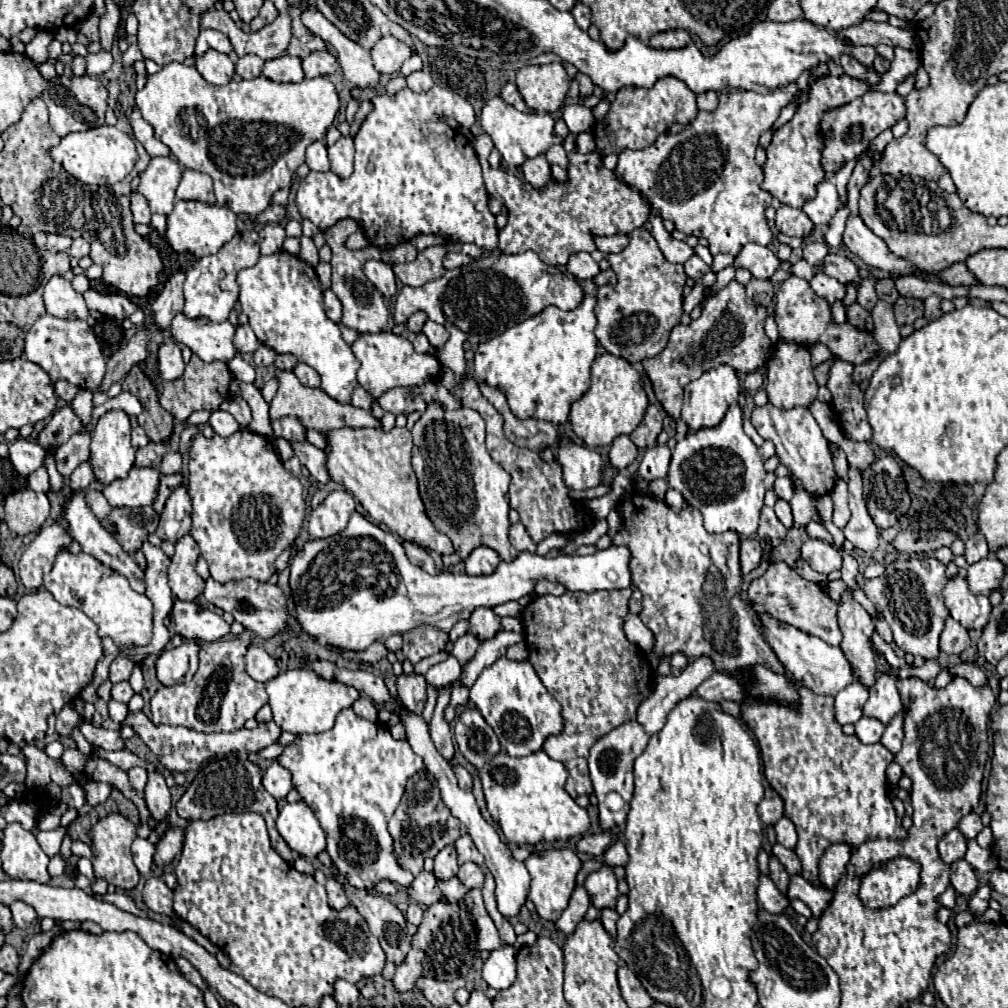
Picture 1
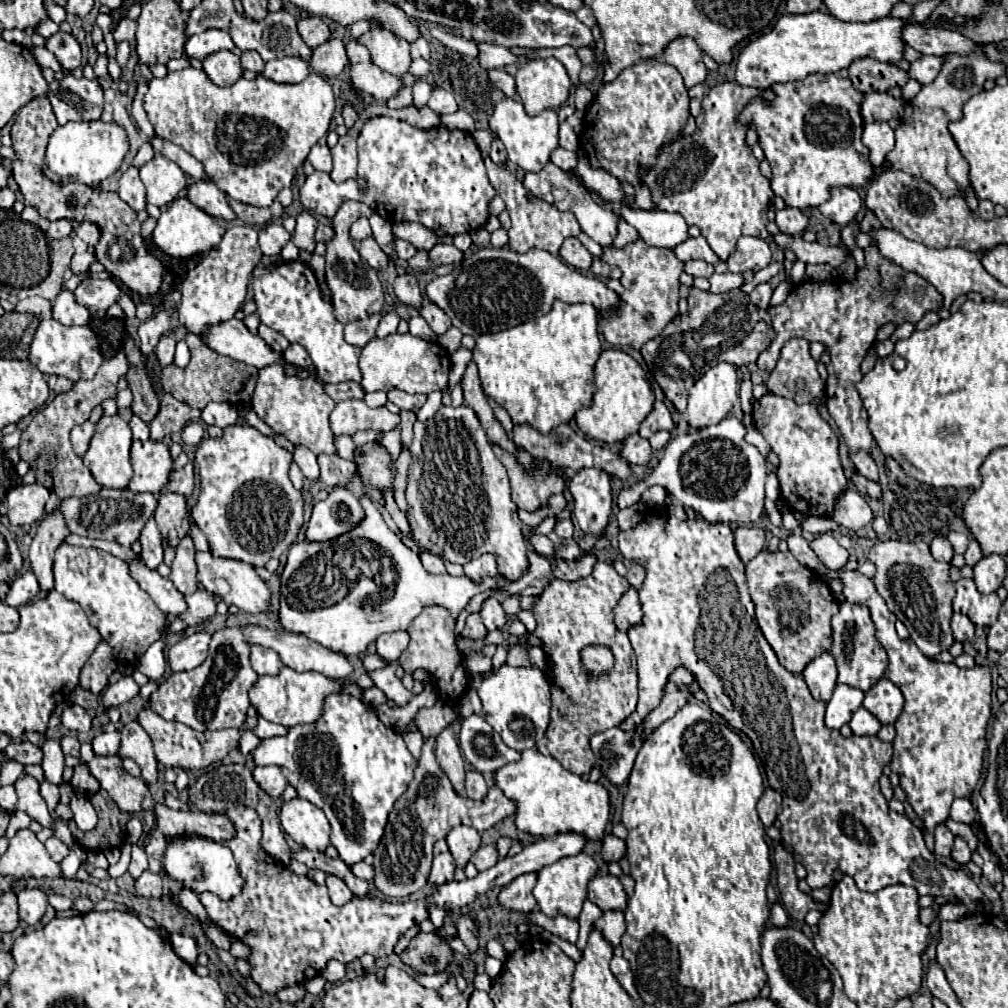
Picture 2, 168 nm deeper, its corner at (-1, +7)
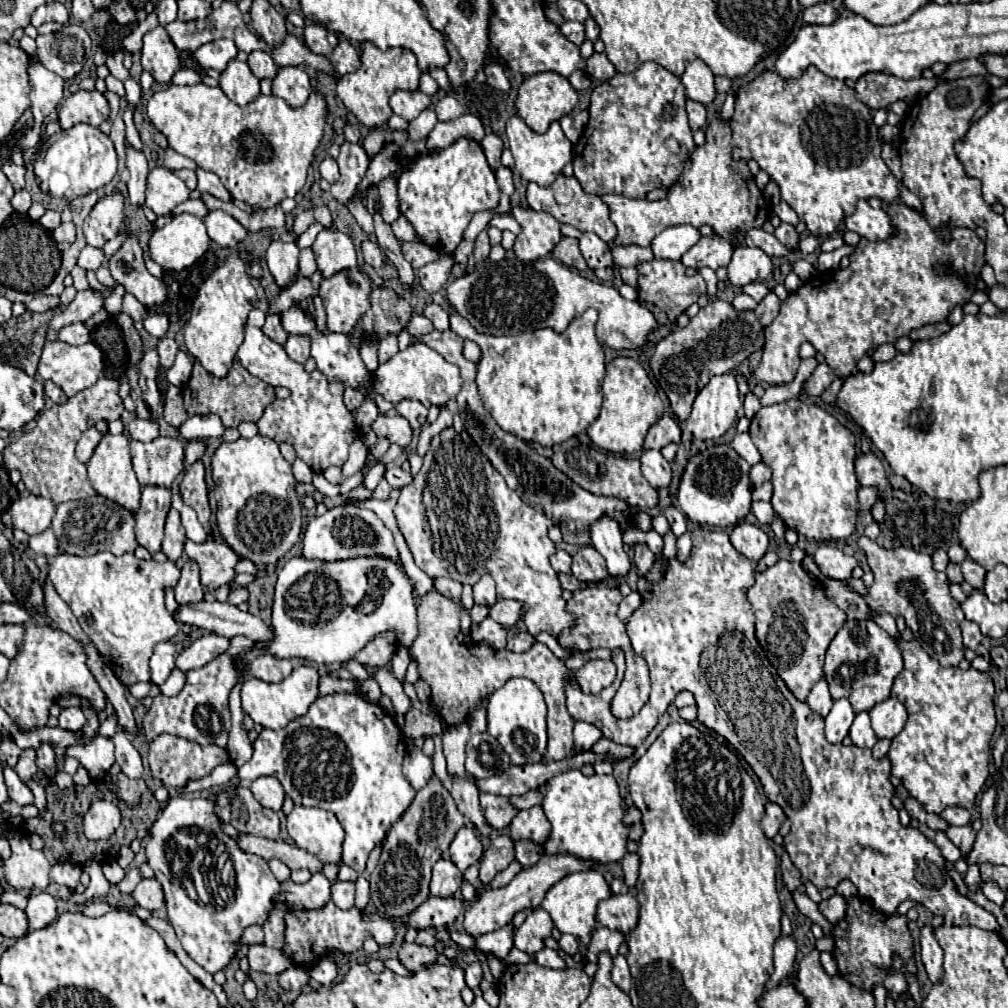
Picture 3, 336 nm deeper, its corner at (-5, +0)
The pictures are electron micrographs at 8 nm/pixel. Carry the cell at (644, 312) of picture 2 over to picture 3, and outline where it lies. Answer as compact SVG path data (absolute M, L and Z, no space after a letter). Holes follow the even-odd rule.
M649 260L649 262L641 262L637 266L637 274L639 274L639 304L643 308L647 308L649 312L653 312L655 320L657 320L657 328L653 332L649 332L647 336L647 344L641 346L641 352L647 352L649 348L653 348L659 340L663 340L677 324L677 316L683 314L693 302L697 302L697 296L706 295L706 283L699 273L693 276L685 274L685 266L677 260Z

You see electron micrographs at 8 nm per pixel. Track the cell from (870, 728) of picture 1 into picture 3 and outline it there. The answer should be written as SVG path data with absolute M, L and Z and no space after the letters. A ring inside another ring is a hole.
M859 712L855 716L855 722L849 730L849 736L853 740L855 746L865 746L865 748L873 748L873 744L877 742L877 736L871 728L871 720L869 720L869 712Z

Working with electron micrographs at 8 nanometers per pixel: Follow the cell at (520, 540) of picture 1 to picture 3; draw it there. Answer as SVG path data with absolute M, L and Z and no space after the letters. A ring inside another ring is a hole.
M561 548L551 556L551 566L553 566L555 572L569 574L569 564L571 564L571 556L565 550L561 550Z

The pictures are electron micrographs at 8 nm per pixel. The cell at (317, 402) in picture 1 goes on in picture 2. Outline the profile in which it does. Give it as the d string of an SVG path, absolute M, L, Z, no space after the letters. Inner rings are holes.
M347 399L337 403L331 413L331 429L335 435L353 435L355 431L381 431L387 433L399 425L399 415L387 407L371 409L363 399Z

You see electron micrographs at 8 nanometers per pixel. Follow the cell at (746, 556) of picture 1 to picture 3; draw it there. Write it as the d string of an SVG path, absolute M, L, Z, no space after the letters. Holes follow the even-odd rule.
M739 522L731 532L731 544L749 560L759 562L769 548L769 536L755 524Z

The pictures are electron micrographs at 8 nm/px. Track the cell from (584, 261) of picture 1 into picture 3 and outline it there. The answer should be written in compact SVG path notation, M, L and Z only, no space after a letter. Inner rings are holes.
M561 238L557 248L553 248L553 258L559 260L561 264L575 268L575 270L587 270L587 262L579 250L579 240L577 238Z

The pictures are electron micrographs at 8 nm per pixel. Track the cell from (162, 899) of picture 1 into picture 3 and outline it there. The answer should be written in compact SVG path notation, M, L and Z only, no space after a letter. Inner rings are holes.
M155 878L141 880L141 884L135 888L135 892L131 896L145 910L159 910L165 904L163 888L161 888L161 884Z

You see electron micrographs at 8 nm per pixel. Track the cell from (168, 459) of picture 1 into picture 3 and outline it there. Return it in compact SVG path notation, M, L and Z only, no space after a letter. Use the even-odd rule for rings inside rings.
M191 440L185 444L185 466L191 466L195 460L199 460L205 452L205 444L199 440Z

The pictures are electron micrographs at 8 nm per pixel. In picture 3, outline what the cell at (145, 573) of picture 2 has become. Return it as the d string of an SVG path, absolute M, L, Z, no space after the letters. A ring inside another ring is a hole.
M201 600L197 604L177 606L177 610L171 614L181 624L197 626L229 640L235 636L247 636L255 644L273 642L273 630L261 618L241 612L237 606L227 602Z

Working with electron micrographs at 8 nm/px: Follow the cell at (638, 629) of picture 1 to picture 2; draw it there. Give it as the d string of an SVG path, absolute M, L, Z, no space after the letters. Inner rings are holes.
M629 587L623 593L623 597L619 599L619 603L615 605L613 613L615 613L615 625L617 625L619 631L627 631L631 625L637 625L643 617L641 603L639 603L639 597L637 597L637 589Z

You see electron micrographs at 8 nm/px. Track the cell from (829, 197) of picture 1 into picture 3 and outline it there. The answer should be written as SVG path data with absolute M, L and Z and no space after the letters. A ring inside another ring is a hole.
M859 200L855 212L845 216L843 224L847 230L853 230L869 240L883 240L889 234L893 234L893 226L889 224L887 212L883 208L871 208L867 200Z

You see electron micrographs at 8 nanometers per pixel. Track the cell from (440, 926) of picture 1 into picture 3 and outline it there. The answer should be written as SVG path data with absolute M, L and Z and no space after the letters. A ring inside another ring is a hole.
M403 942L401 952L399 952L399 960L405 968L409 968L411 972L419 972L423 968L429 968L437 962L439 952L435 948L429 946L419 946L419 944L407 944Z

